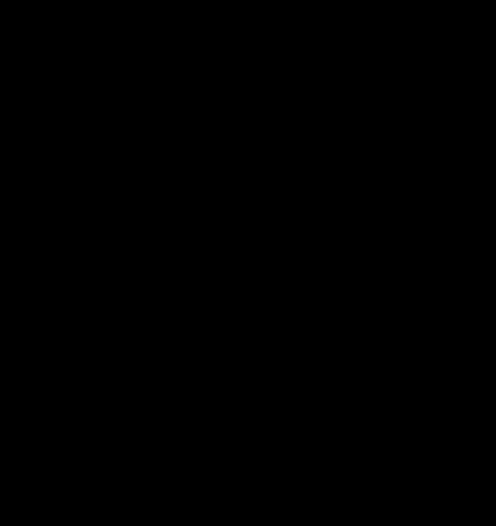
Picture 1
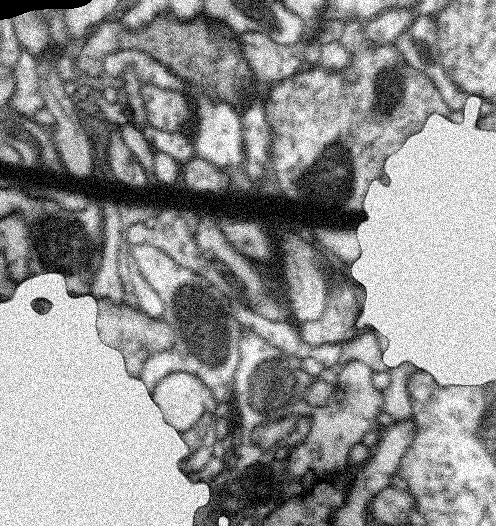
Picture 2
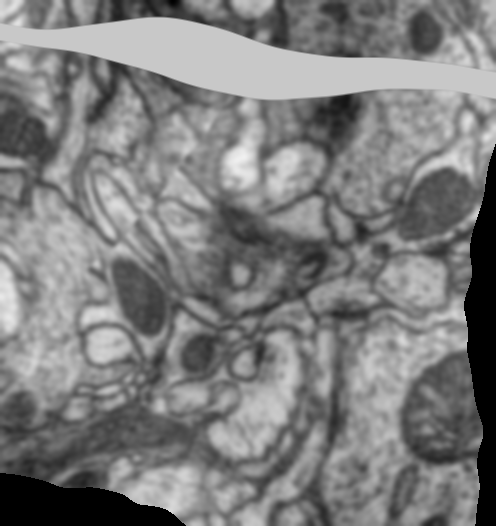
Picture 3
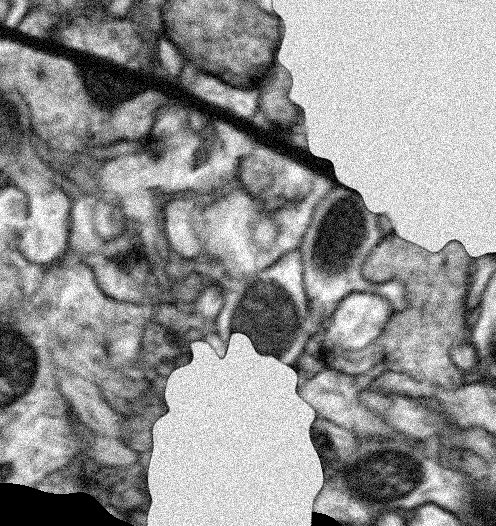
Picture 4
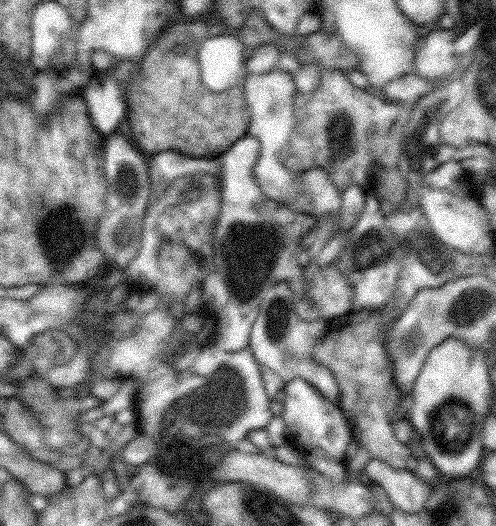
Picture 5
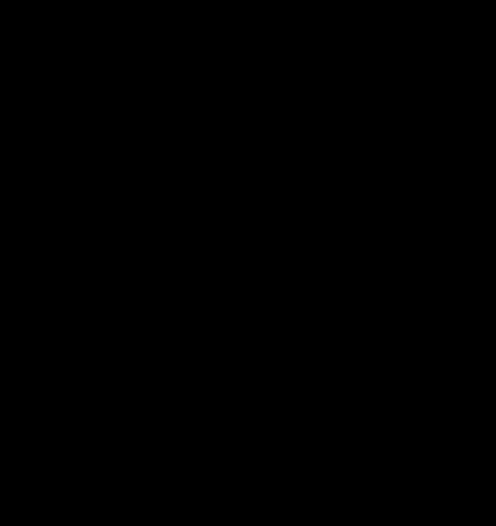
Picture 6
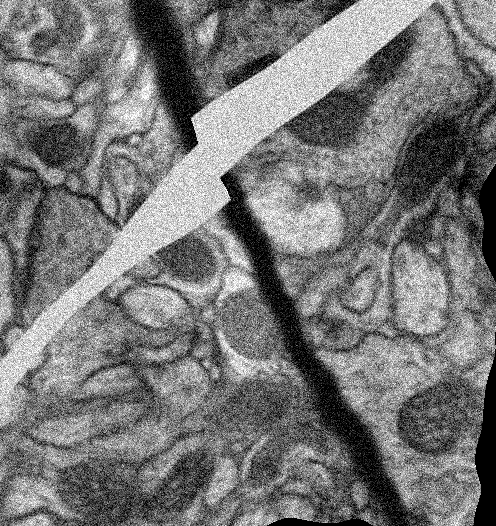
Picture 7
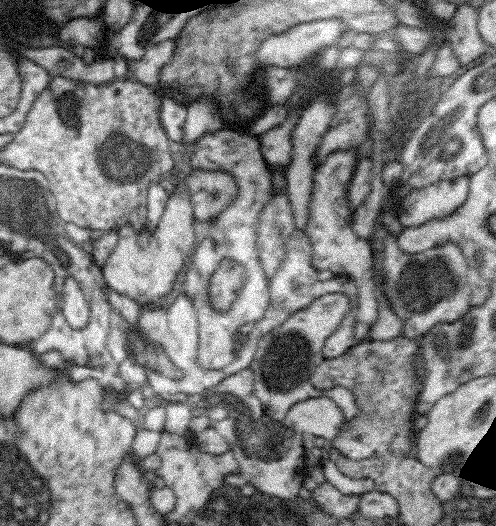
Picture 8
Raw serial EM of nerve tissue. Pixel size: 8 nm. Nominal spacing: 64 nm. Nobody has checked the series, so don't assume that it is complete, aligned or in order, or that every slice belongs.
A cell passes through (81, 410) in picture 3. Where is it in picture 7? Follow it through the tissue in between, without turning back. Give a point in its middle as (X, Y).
(110, 381)

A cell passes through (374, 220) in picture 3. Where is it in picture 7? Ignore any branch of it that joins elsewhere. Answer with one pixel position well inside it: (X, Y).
(371, 192)

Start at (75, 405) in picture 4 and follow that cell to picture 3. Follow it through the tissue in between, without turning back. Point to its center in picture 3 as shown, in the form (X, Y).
(291, 521)

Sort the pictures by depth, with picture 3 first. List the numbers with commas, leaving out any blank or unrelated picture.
3, 2, 8, 7, 4, 5

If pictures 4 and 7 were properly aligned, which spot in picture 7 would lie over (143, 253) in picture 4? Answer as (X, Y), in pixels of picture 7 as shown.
(316, 314)

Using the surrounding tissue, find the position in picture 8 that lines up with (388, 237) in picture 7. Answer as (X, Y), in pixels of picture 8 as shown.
(57, 260)

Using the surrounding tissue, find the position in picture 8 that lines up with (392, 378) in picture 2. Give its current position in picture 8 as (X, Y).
(139, 426)

